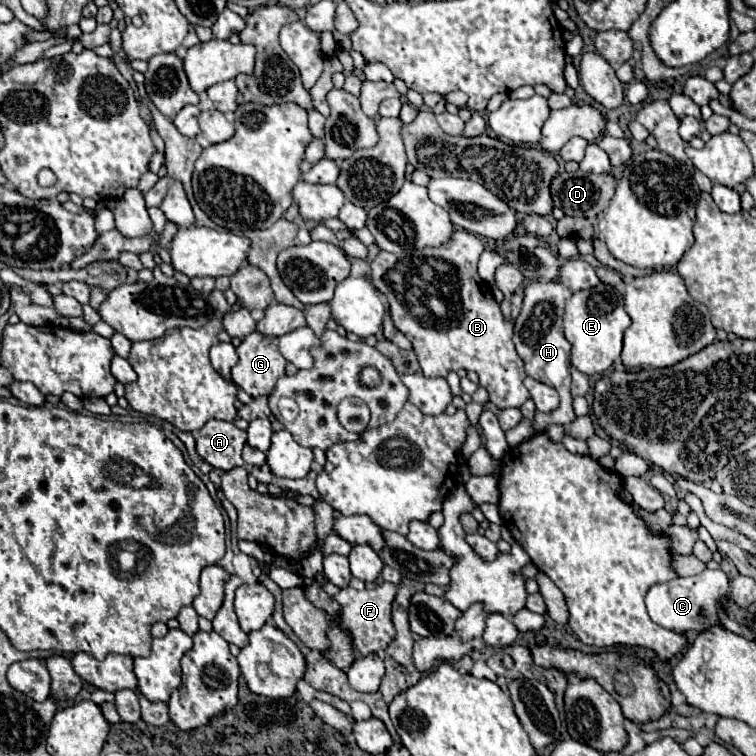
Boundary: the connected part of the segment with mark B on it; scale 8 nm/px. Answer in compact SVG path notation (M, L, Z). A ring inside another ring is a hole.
M456 228L448 242L434 248L420 248L404 254L380 252L370 262L372 282L388 300L388 308L392 320L396 322L396 328L412 342L424 376L446 378L448 372L474 370L480 376L480 386L488 390L490 402L494 402L500 410L520 408L530 398L530 392L522 384L526 378L524 362L520 362L520 356L514 350L514 342L512 342L514 324L504 322L500 306L490 294L488 282L484 282L476 272L482 250L484 244L478 236L474 236L468 230Z

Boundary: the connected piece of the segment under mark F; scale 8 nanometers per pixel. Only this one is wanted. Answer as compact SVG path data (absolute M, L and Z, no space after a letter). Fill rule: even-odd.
M384 582L382 586L364 588L364 590L354 590L352 586L346 586L338 594L332 596L340 606L338 624L342 626L344 632L348 632L352 636L352 646L354 646L356 658L362 658L362 656L374 654L378 650L384 650L392 642L396 630L392 626L390 610L392 610L392 602L396 598L396 590L398 590L398 586L392 586L390 582Z

